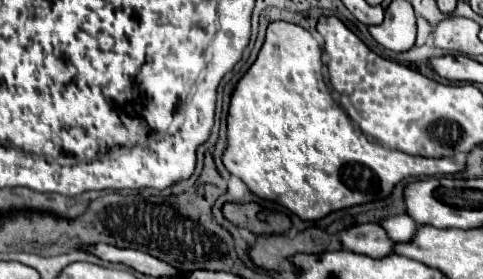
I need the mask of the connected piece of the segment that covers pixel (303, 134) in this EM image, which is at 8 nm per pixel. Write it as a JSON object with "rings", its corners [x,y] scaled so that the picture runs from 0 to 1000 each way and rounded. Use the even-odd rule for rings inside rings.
{"rings":[[[576,72],[555,93],[547,165],[518,237],[518,251],[493,287],[472,387],[472,530],[460,559],[468,609],[493,631],[530,703],[563,717],[596,746],[625,789],[663,789],[675,767],[737,731],[754,731],[778,710],[807,703],[816,659],[845,631],[907,631],[940,624],[961,595],[932,581],[928,566],[870,566],[828,538],[795,530],[766,509],[745,459],[733,459],[725,423],[683,344],[683,323],[667,294],[663,165],[650,129],[625,93]]]}

